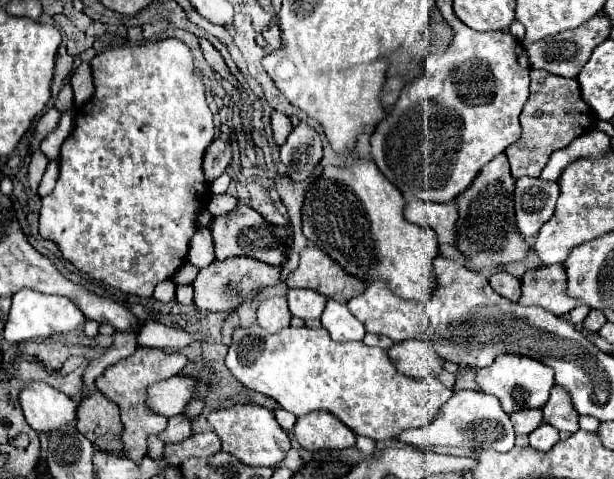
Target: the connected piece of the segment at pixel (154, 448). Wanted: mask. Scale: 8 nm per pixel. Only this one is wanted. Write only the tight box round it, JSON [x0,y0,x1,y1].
[148,436,164,460]

